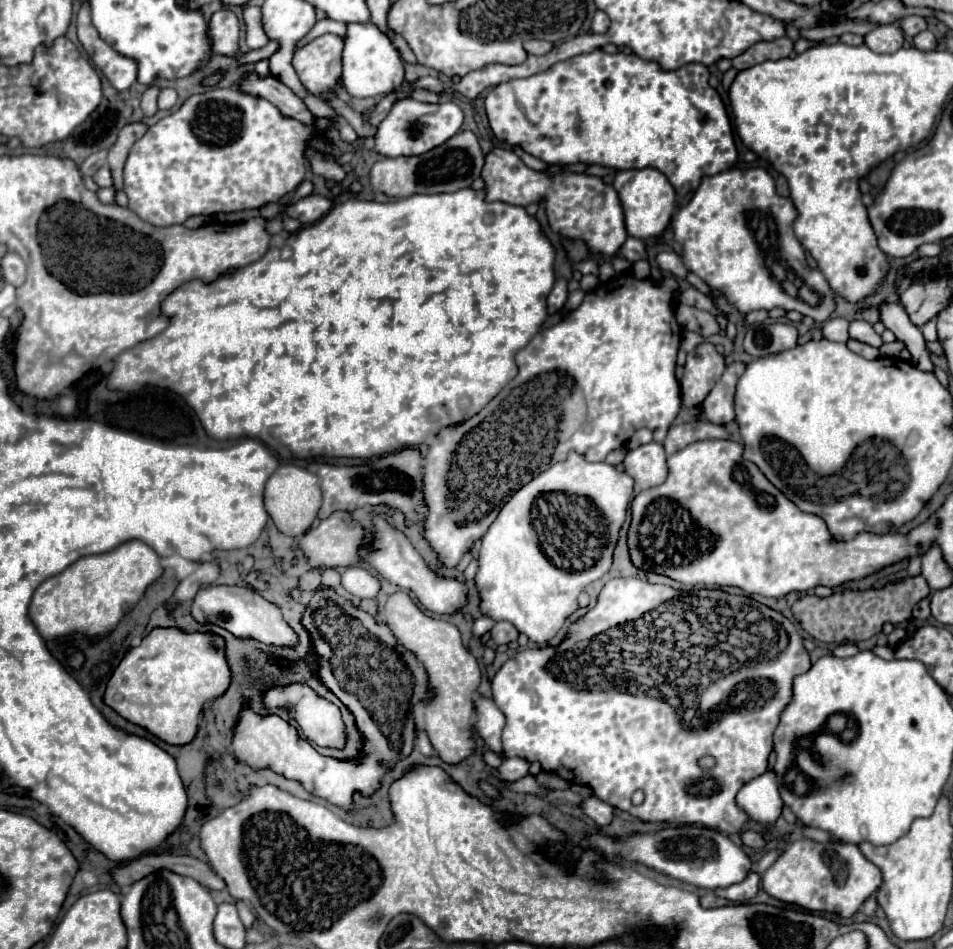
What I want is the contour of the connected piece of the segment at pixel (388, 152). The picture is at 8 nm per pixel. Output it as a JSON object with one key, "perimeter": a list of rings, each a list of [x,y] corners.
{"perimeter":[[[402,98],[396,100],[386,114],[386,118],[378,124],[376,136],[374,136],[374,150],[382,156],[416,156],[424,154],[440,144],[444,144],[448,138],[452,138],[460,126],[462,126],[464,114],[458,104],[454,102],[438,102],[438,104],[426,104],[418,102],[414,98]]]}

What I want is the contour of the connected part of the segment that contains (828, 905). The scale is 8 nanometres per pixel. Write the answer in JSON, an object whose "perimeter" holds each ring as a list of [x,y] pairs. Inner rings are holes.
{"perimeter":[[[808,838],[790,842],[776,862],[762,874],[762,888],[772,898],[798,904],[806,910],[832,912],[842,918],[850,918],[868,896],[876,894],[880,882],[880,870],[864,858],[856,844],[820,844]]]}

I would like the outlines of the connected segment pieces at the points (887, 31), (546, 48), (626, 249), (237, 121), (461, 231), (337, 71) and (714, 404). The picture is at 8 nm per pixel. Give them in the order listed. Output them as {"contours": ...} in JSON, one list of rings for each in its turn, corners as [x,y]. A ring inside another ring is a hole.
{"contours":[[[[888,24],[888,26],[876,26],[874,30],[870,30],[864,36],[864,44],[872,50],[872,52],[896,52],[902,48],[904,36],[898,24]]],[[[528,40],[528,42],[524,42],[524,50],[528,54],[546,54],[552,50],[552,44],[544,42],[544,40]]],[[[628,238],[626,242],[624,242],[624,246],[620,248],[620,252],[618,252],[618,256],[624,256],[626,260],[630,260],[630,262],[636,262],[636,260],[648,260],[648,254],[646,254],[646,250],[644,250],[644,242],[642,240],[636,240],[636,238]]],[[[212,88],[212,90],[206,90],[202,94],[194,94],[180,106],[178,112],[168,114],[162,120],[158,120],[154,126],[150,126],[148,132],[132,146],[128,160],[126,160],[126,166],[124,166],[124,192],[130,200],[128,208],[152,226],[174,226],[174,224],[182,224],[190,216],[212,216],[212,214],[220,214],[220,212],[240,212],[240,210],[250,210],[250,208],[262,208],[268,202],[278,202],[286,194],[294,192],[298,188],[298,184],[302,182],[304,170],[306,170],[304,168],[304,152],[306,152],[308,142],[316,134],[318,132],[314,126],[306,126],[300,120],[292,120],[292,118],[284,116],[272,102],[258,98],[258,96],[244,94],[240,90]]],[[[462,188],[450,194],[416,194],[394,202],[366,202],[348,200],[336,204],[322,220],[312,226],[304,226],[290,234],[286,240],[290,256],[284,256],[282,248],[270,248],[260,260],[220,276],[212,284],[200,280],[186,282],[172,292],[162,312],[170,318],[170,326],[152,340],[122,352],[114,360],[114,370],[108,378],[110,390],[138,390],[142,386],[160,386],[178,392],[198,414],[208,436],[216,440],[228,438],[258,438],[280,458],[372,458],[388,452],[400,452],[400,448],[418,448],[434,426],[442,420],[442,428],[464,424],[470,420],[516,376],[516,352],[532,340],[548,316],[546,298],[554,286],[554,260],[556,250],[550,238],[542,232],[540,222],[522,206],[506,202],[486,202],[486,190]]],[[[324,34],[324,36],[318,36],[314,38],[312,42],[308,42],[306,46],[302,46],[296,56],[294,56],[294,70],[298,74],[298,78],[302,80],[302,84],[312,90],[314,94],[324,94],[328,88],[332,88],[340,74],[342,74],[342,48],[344,48],[344,40],[340,36],[334,36],[334,34]]],[[[742,362],[726,366],[722,378],[702,404],[702,416],[714,424],[726,424],[734,420],[734,390],[738,376],[744,372]]]]}

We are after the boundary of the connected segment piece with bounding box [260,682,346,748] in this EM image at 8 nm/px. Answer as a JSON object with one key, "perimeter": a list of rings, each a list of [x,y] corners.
{"perimeter":[[[292,682],[286,686],[272,686],[266,692],[262,692],[262,708],[266,710],[286,710],[288,702],[288,720],[294,722],[296,730],[302,738],[306,738],[314,746],[324,748],[344,748],[346,744],[346,726],[342,722],[342,712],[338,706],[334,706],[330,700],[318,696],[306,682]]]}

